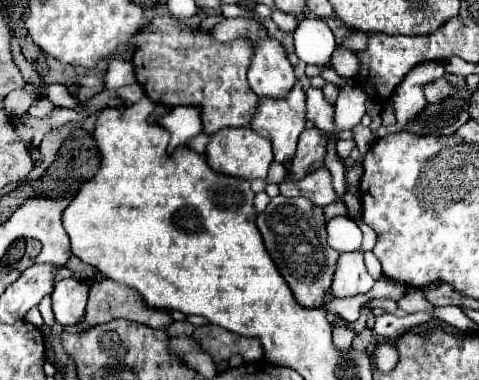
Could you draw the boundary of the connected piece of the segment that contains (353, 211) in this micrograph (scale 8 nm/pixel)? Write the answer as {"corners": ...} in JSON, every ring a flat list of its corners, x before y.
{"corners":[[346,193,344,195,344,204,347,208,347,215,354,220,358,220,361,210,360,197,351,193]]}

